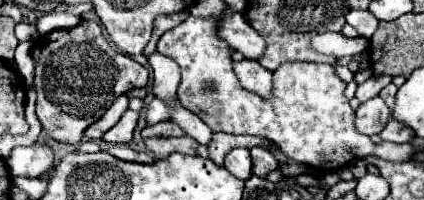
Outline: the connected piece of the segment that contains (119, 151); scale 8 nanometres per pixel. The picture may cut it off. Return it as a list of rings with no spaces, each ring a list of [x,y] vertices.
[[[112,145],[110,147],[110,153],[122,161],[134,161],[134,163],[151,164],[155,161],[152,155],[146,153],[140,153],[138,151],[132,151],[130,147],[124,147],[124,145]]]

